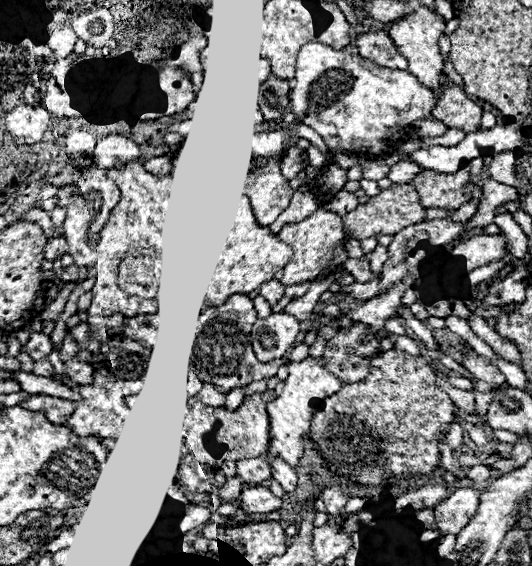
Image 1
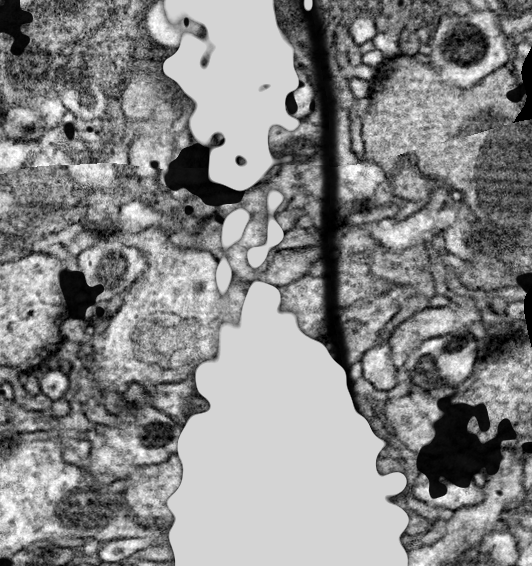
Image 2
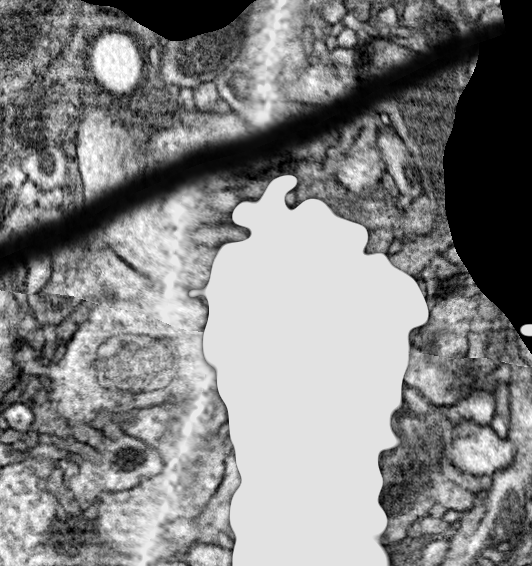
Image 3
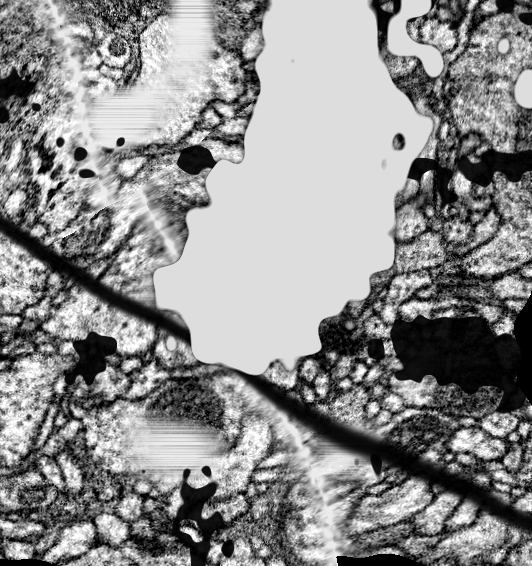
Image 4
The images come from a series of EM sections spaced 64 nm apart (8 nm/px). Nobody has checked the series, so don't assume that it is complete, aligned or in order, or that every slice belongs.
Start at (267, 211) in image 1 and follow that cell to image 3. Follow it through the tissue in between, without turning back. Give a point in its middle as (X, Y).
(133, 226)

